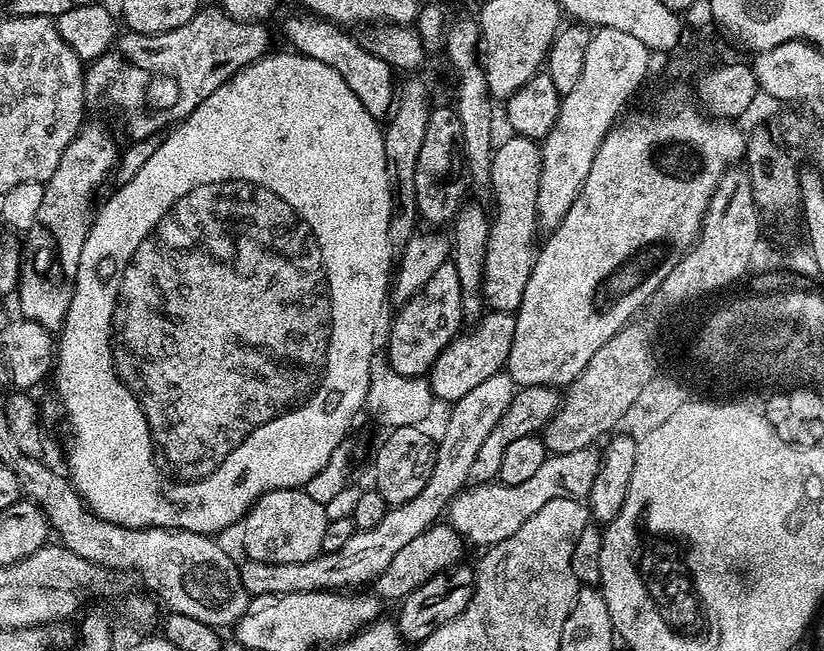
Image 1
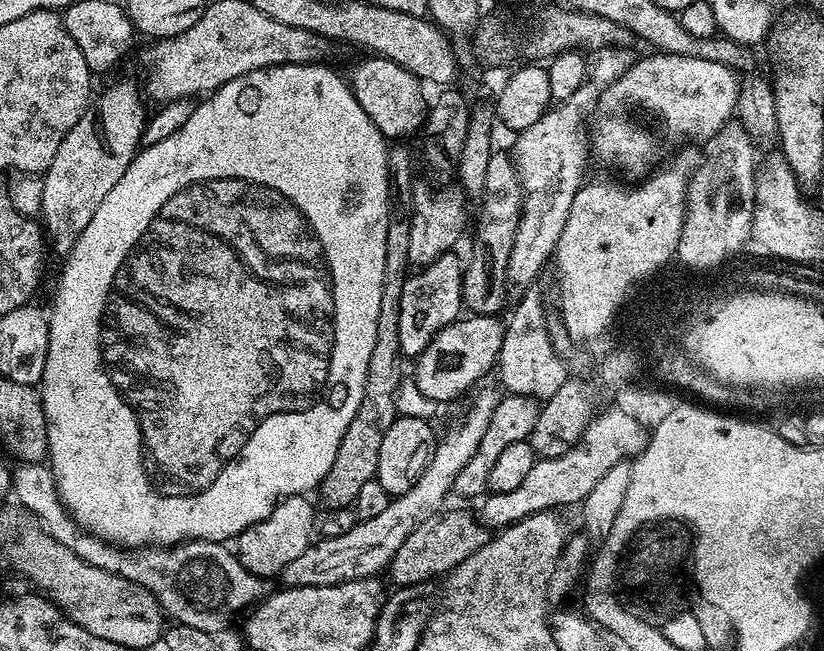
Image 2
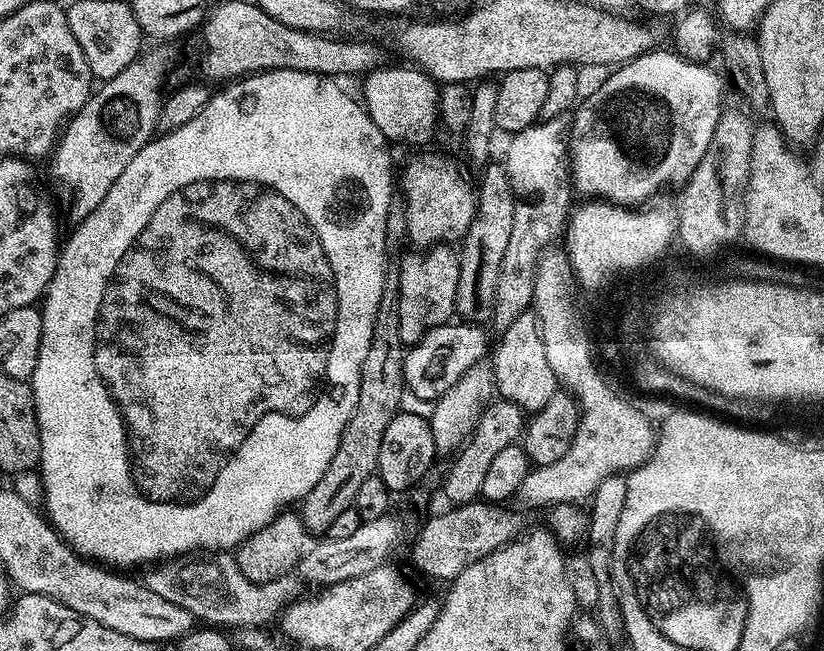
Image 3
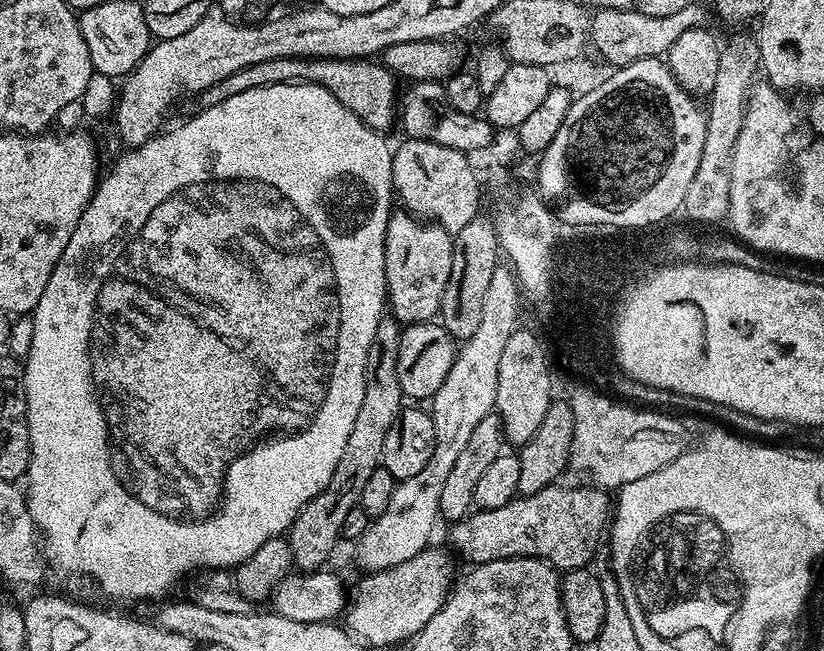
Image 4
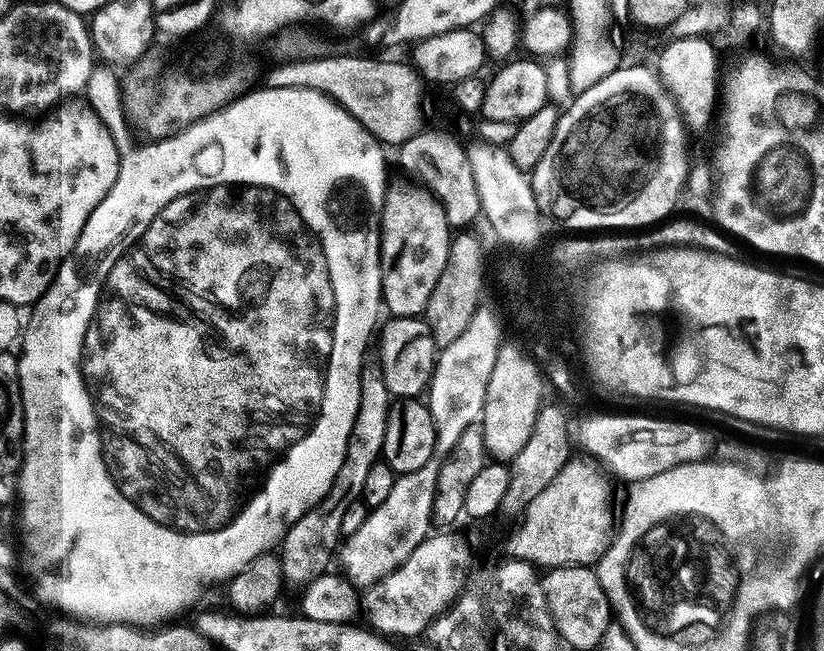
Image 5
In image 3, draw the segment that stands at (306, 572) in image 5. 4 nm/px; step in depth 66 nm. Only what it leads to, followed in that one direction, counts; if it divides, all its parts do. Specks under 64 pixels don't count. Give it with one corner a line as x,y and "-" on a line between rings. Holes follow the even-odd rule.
392,278
385,279
382,302
374,318
374,334
370,338
370,350
366,350
366,358
362,358
360,367
358,402
354,406
350,422
346,422
346,430
342,430
338,450
334,450
334,458
330,458
330,466
326,466
326,474
318,478
314,490
304,495
298,508
300,521
304,523
304,530
309,534
327,533
328,527
338,518
338,514
355,505
356,495
362,487
362,482
366,482
366,478
370,478
376,472
378,450
382,450
382,434
386,434
386,426
390,426
390,422
405,403
406,346
400,337
399,293
399,283

